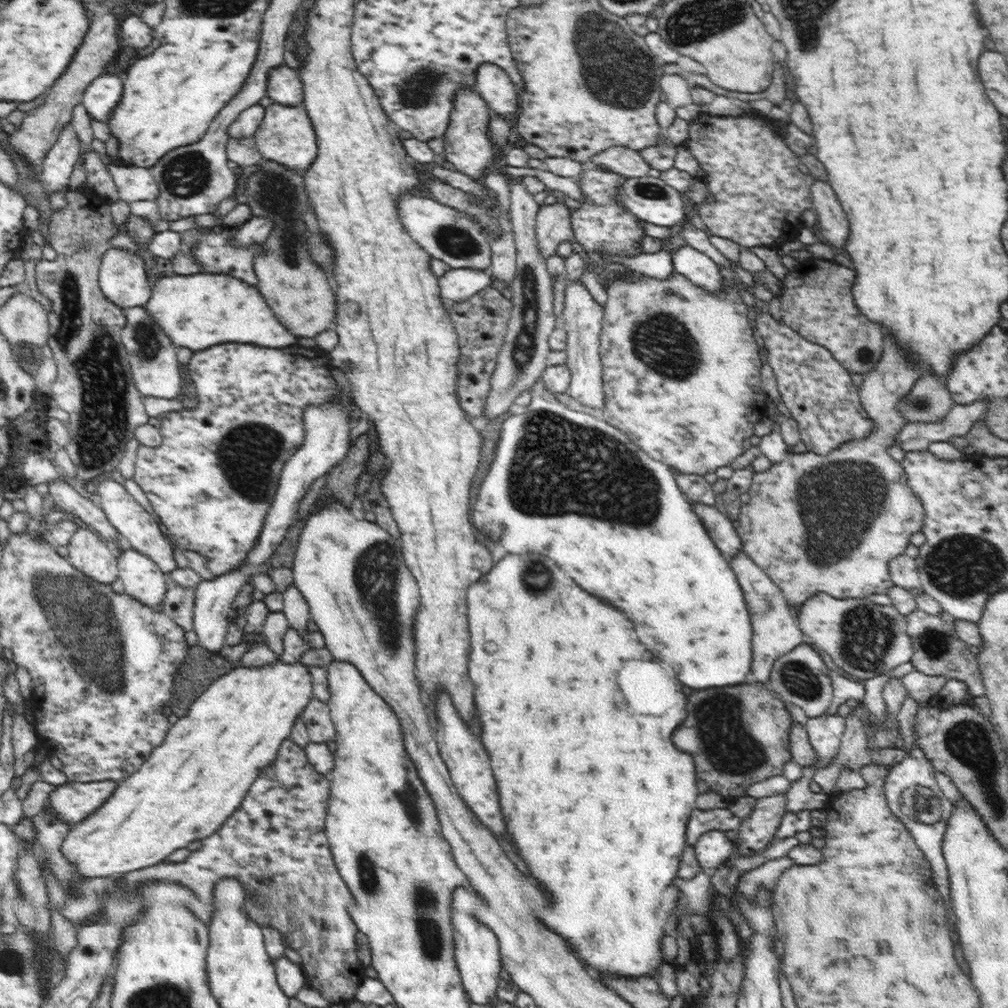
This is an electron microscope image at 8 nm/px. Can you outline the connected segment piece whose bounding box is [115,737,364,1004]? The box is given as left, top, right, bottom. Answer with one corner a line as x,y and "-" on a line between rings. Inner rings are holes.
290,737
285,738
272,764
262,768
256,777
240,808
236,809
218,832
201,841
200,850
191,852
185,861
176,864
162,861
152,867
128,872
128,875
121,877
122,882
115,888
115,897
133,902
134,888
140,888
153,881
178,883
190,888
200,900
196,908
190,910
200,922
208,925
214,912
214,886
223,879
237,879
247,889
250,899
246,906
255,905
256,908
260,908
260,912
268,916
268,924
283,937
286,946
294,949
302,957
301,966
307,986
316,989
331,1003
339,1004
353,1000
364,978
364,970
356,957
358,929
350,913
350,908
355,906
355,900
336,869
325,832
330,788
330,781
308,762
305,748
294,743

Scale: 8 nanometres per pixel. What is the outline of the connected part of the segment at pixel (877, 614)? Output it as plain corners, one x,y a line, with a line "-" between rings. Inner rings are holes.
816,593
798,611
797,623
809,643
816,644
824,650
841,670
856,678
874,678
894,670
896,666
910,662
913,655
912,638
907,633
906,617
890,606
874,604
867,598
840,599
826,593

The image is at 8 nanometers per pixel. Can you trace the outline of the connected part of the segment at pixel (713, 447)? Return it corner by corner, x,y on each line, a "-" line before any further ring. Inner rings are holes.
674,271
673,275
667,279
654,279
642,273
636,273
634,277
628,278
614,275
605,290
607,301
603,306
604,316
599,348
603,367
605,405
599,415
608,424
628,435
630,440
636,442
647,455
650,454
651,458
676,468
678,473
704,476
706,473
714,473
722,467
730,466
736,458
751,447
750,438
754,436
754,424
762,418
764,413
760,407
765,403
765,395
761,391
760,384
762,382
760,370
763,367
762,360
760,360
760,348
754,340
754,332
748,321
748,307
740,297
736,285
724,278
721,280
721,291
710,293
694,285
688,277

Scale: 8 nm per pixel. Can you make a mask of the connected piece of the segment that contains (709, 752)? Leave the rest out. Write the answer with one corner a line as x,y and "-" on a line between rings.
750,679
731,687
706,688
696,690
688,696
688,716
672,734
676,748
688,752
696,761
696,776
708,784
710,790
720,796
745,796
745,790
755,782
782,775
784,764
791,759
789,734
792,717
784,706
784,700
768,683

